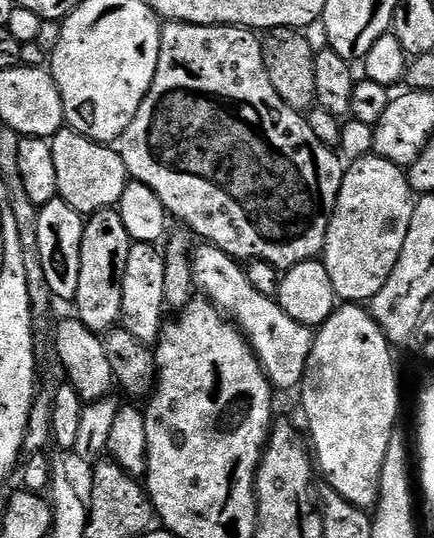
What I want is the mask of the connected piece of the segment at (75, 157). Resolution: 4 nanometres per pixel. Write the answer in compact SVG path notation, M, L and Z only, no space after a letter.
M62 128L51 139L51 157L55 159L57 197L71 204L75 212L88 216L120 203L130 176L120 153L112 145L91 140L78 130Z

